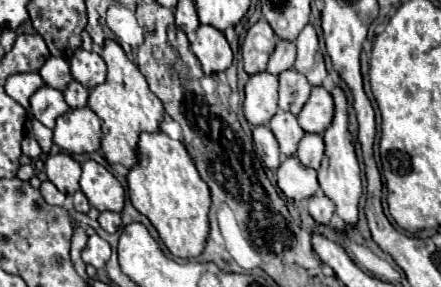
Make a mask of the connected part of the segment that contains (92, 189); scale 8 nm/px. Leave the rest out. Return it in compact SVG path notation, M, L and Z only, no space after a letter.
M86 161L82 165L80 189L88 197L90 205L98 211L116 211L124 209L124 189L118 179L96 161Z

